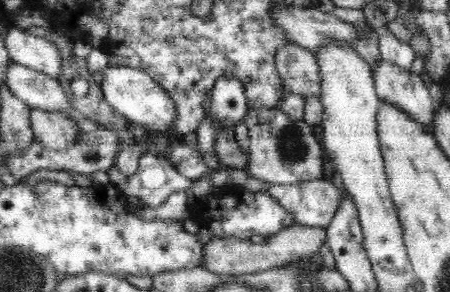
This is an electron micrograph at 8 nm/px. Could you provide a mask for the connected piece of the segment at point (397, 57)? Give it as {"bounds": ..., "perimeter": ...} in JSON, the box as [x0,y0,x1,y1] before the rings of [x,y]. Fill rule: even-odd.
{"bounds":[378,26,417,71],"perimeter":[[[385,26],[379,28],[378,41],[382,60],[395,64],[395,66],[399,66],[399,69],[405,71],[410,71],[413,68],[413,60],[417,55],[409,42],[399,41]]]}

